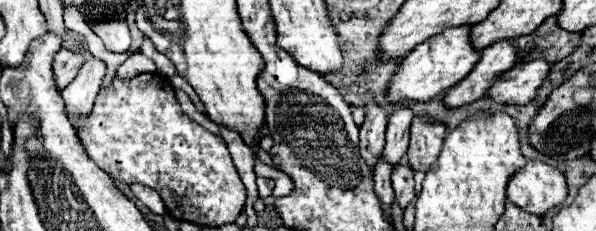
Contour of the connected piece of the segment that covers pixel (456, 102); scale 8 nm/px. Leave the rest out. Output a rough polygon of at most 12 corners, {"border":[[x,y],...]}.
{"border":[[510,39],[482,51],[478,65],[444,95],[460,107],[488,93],[516,65]]}

